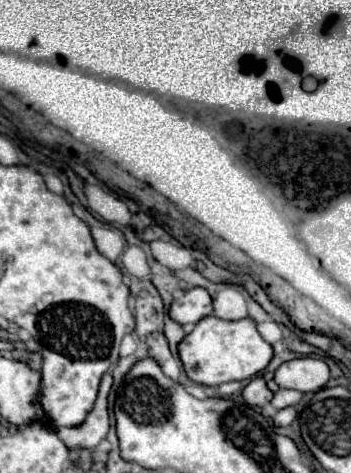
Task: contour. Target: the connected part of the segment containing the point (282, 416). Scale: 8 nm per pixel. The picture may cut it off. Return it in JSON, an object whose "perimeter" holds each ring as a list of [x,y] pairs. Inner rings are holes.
{"perimeter":[[[285,407],[285,409],[277,411],[277,415],[273,417],[273,421],[275,421],[277,427],[279,427],[279,425],[291,425],[293,419],[295,419],[295,415],[297,415],[295,407]]]}

